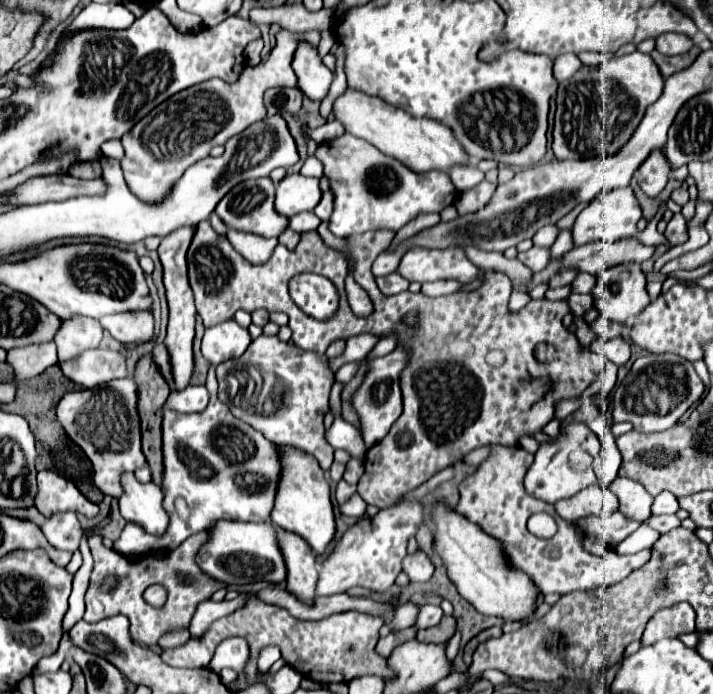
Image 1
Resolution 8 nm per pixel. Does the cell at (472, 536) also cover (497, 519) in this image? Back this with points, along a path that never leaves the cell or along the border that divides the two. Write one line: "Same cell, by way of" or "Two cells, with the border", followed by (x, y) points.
Two cells, with the border (453, 509), (457, 514), (461, 514), (461, 516), (469, 520), (469, 522), (479, 526), (485, 534), (496, 538), (501, 543), (511, 568), (520, 570)

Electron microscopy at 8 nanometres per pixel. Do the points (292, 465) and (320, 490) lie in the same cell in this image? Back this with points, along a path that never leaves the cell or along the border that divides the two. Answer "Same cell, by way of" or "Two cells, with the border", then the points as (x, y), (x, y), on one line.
Same cell, by way of (308, 477)

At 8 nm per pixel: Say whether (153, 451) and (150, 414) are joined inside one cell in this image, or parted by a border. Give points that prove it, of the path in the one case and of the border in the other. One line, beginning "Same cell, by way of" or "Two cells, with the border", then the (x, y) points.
Same cell, by way of (155, 433)

